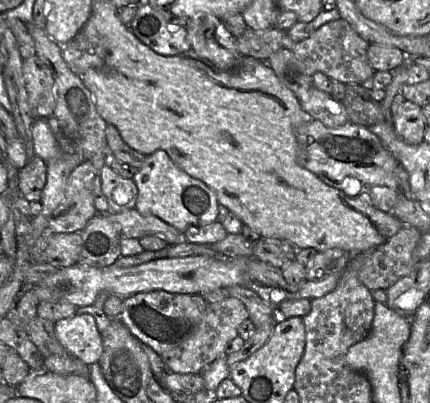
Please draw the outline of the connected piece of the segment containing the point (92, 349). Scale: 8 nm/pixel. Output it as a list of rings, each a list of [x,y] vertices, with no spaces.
[[[76,313],[56,321],[54,329],[59,343],[71,356],[86,366],[98,363],[103,353],[103,342],[92,315]]]

